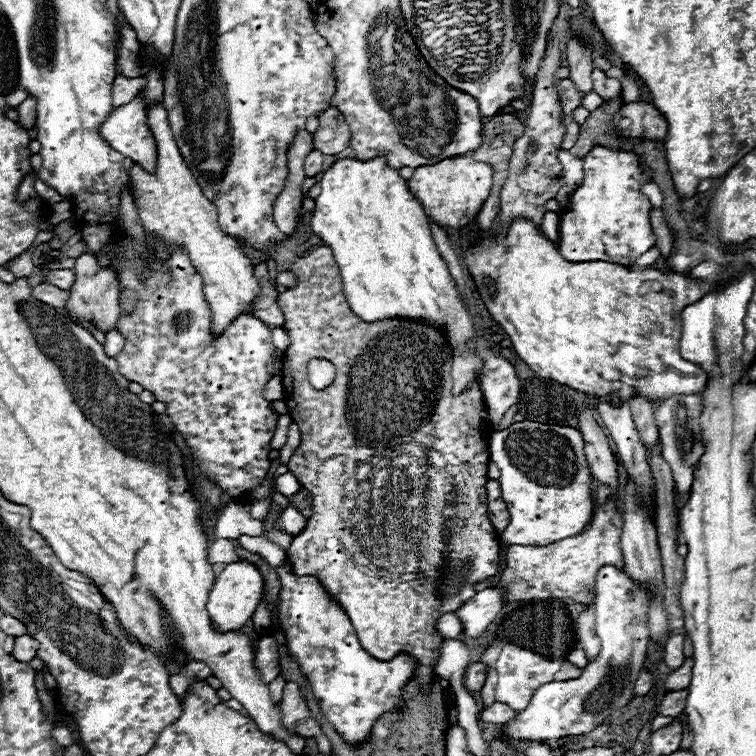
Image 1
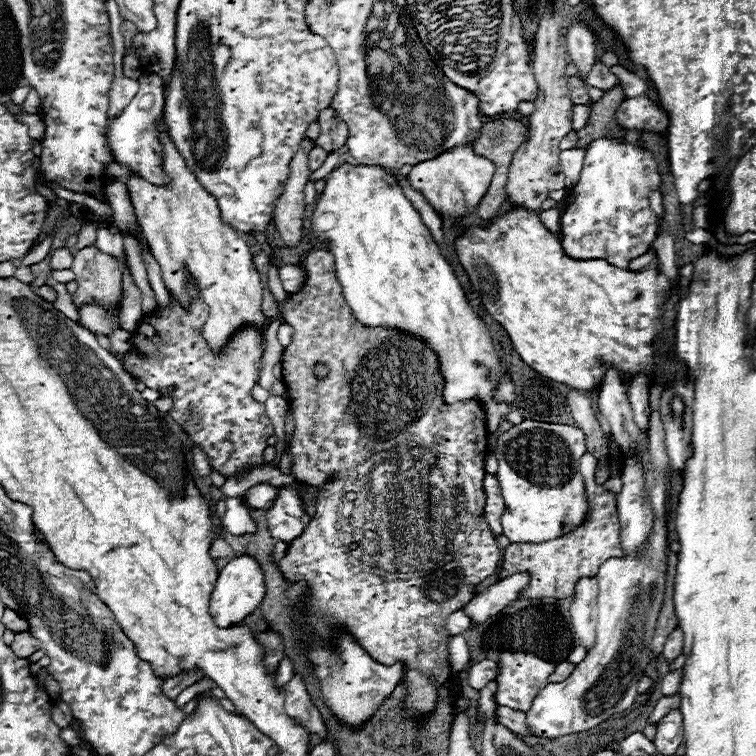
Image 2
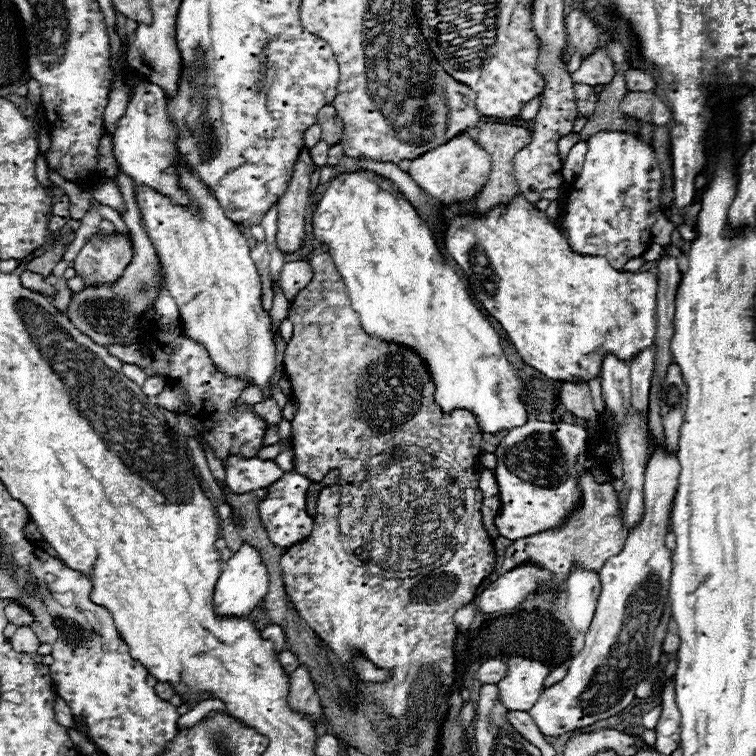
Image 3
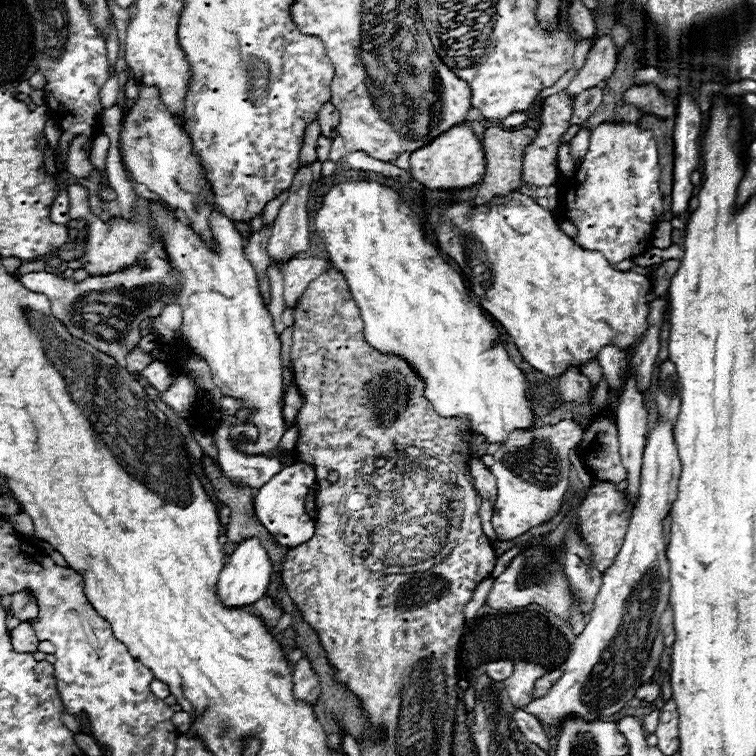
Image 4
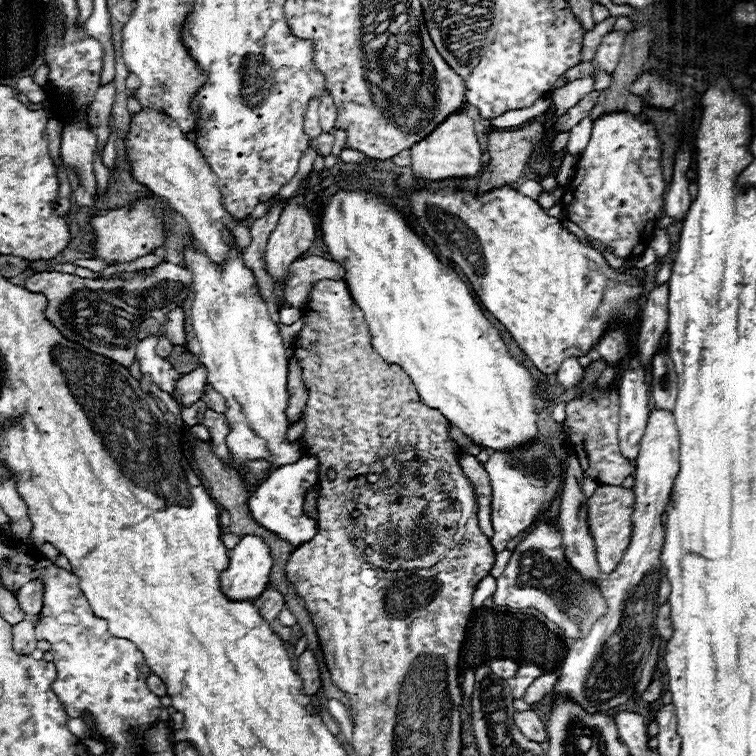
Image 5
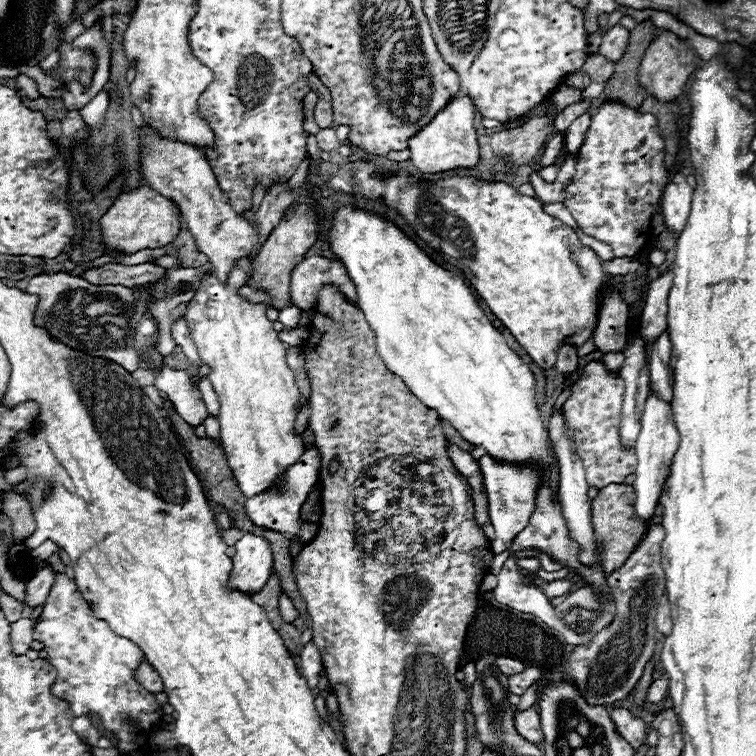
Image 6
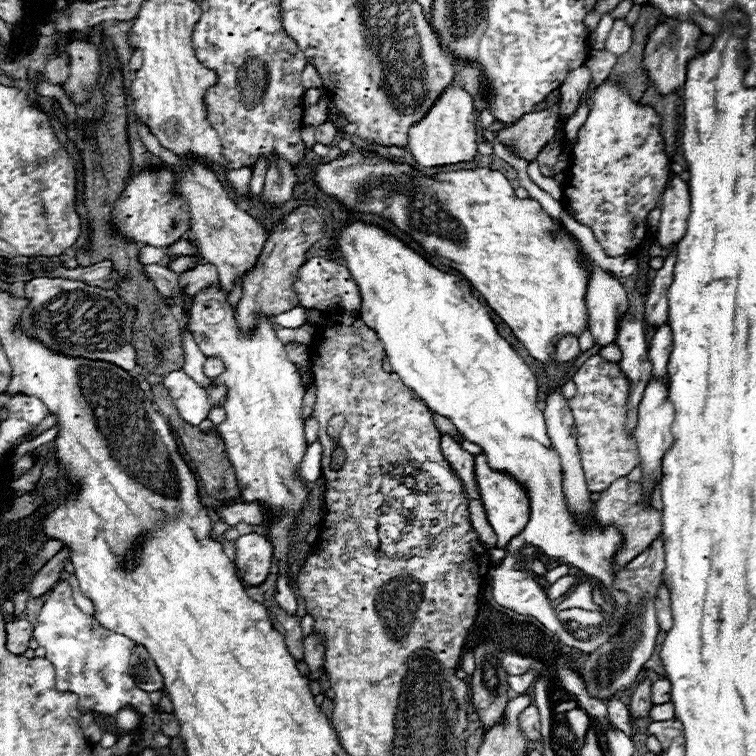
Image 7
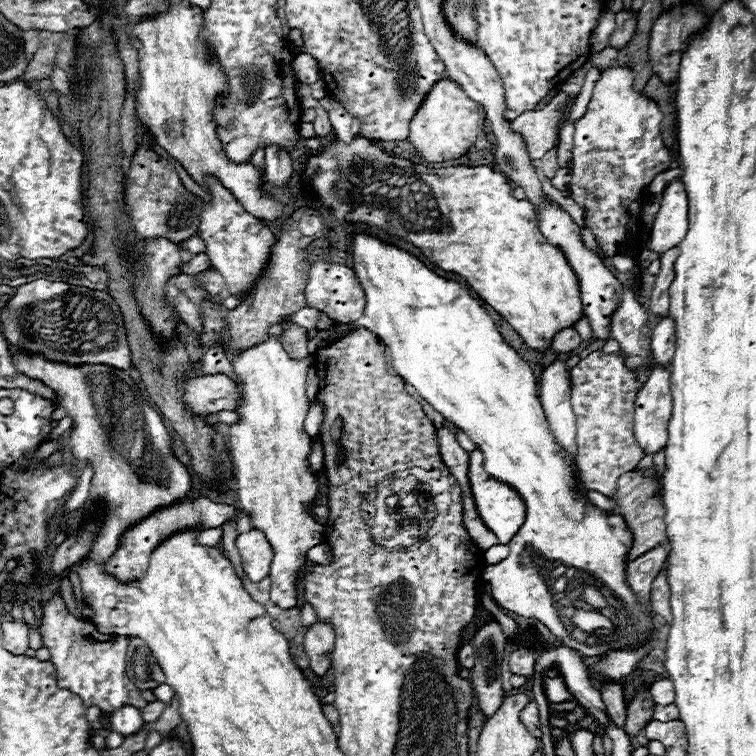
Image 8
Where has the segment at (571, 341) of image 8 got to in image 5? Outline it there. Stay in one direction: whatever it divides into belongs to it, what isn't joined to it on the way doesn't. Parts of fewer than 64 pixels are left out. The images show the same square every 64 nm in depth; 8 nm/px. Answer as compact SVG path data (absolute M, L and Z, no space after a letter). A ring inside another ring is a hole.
M576 358L564 360L564 364L560 366L560 372L558 372L558 382L560 382L560 386L562 386L564 390L580 388L582 378L584 378L584 370L582 370L582 366L578 364L578 360L576 360Z

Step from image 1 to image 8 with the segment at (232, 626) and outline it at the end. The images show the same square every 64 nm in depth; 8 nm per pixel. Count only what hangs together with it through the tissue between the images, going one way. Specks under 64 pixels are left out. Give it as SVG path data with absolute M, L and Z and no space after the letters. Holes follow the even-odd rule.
M254 528L250 532L240 534L236 538L236 548L238 548L240 560L242 560L242 568L252 582L260 582L262 578L268 576L274 552L272 552L272 546L268 544L268 538L264 536L264 532Z

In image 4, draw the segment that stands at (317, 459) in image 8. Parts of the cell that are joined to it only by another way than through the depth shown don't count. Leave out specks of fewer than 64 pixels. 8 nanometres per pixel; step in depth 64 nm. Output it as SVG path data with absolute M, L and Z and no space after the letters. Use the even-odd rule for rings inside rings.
M296 462L292 466L284 466L280 474L276 474L268 484L264 484L258 490L254 500L256 518L260 520L260 524L266 526L266 530L274 536L274 540L280 546L294 548L298 544L308 542L314 536L314 520L304 510L304 498L314 482L316 482L314 468Z

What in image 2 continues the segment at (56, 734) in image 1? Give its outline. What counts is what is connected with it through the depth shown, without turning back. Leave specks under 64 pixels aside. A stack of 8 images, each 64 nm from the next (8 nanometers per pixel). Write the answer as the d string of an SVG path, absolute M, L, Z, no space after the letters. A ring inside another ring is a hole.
M70 727L61 729L60 737L68 745L86 747L86 743L84 743L82 739L77 736L79 736L78 733Z

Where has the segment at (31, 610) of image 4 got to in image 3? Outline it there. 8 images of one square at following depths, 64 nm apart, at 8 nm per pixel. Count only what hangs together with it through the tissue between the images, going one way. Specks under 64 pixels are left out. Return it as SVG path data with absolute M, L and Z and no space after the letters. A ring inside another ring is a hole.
M8 602L6 604L6 620L20 626L30 626L32 624L32 614L24 608L20 608L16 602Z

